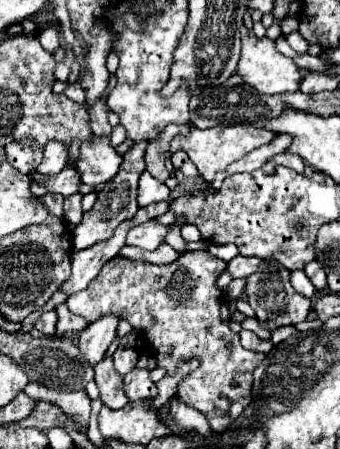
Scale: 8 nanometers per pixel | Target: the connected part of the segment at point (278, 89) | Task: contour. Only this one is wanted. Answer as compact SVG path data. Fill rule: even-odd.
M244 32L242 36L242 52L236 72L244 78L246 84L256 88L262 94L284 94L284 92L296 92L302 80L302 70L292 62L292 58L286 58L276 50L274 40L270 38L256 38L252 32Z

